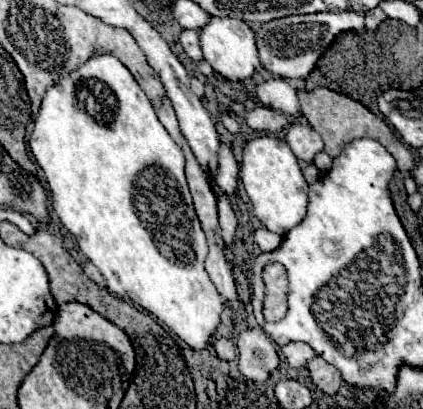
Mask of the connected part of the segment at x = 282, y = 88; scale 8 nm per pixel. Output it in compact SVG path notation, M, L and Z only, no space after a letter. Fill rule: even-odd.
M269 79L263 85L257 87L257 95L261 105L275 107L287 115L301 117L301 107L299 107L299 97L297 91L285 83L285 79Z

